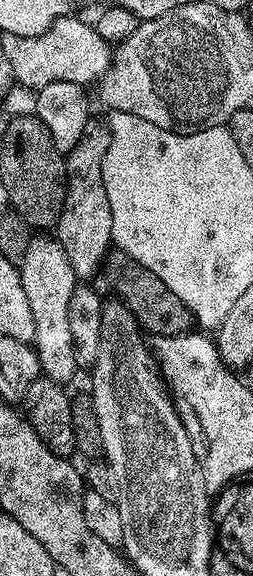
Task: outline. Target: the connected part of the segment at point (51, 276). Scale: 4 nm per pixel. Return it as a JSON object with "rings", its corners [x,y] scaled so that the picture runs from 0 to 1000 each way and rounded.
{"rings":[[[142,406],[103,427],[103,441],[71,453],[87,503],[103,503],[103,517],[119,524],[119,538],[134,543],[134,602],[158,623],[158,642],[213,663],[245,668],[273,665],[308,634],[292,622],[292,594],[277,587],[277,510],[308,497],[308,481],[277,462],[277,448],[261,448],[261,434],[206,406]]]}

